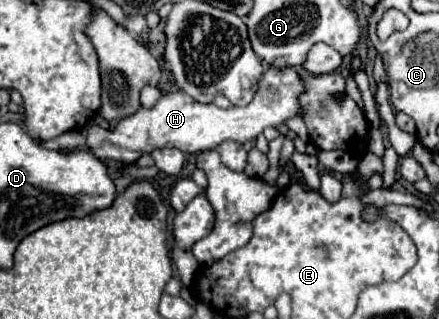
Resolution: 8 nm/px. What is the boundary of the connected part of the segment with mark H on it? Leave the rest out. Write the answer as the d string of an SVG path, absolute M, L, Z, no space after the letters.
M269 68L259 80L255 98L245 108L231 106L223 110L215 104L199 104L183 92L169 92L163 94L155 106L137 110L135 114L119 120L113 128L89 126L85 144L97 158L113 158L121 162L133 162L143 152L151 154L151 150L159 150L159 146L175 146L187 154L199 154L203 150L217 148L223 140L235 140L243 144L247 140L255 140L255 136L267 126L277 126L287 118L297 116L297 96L301 90L301 78L293 68Z

